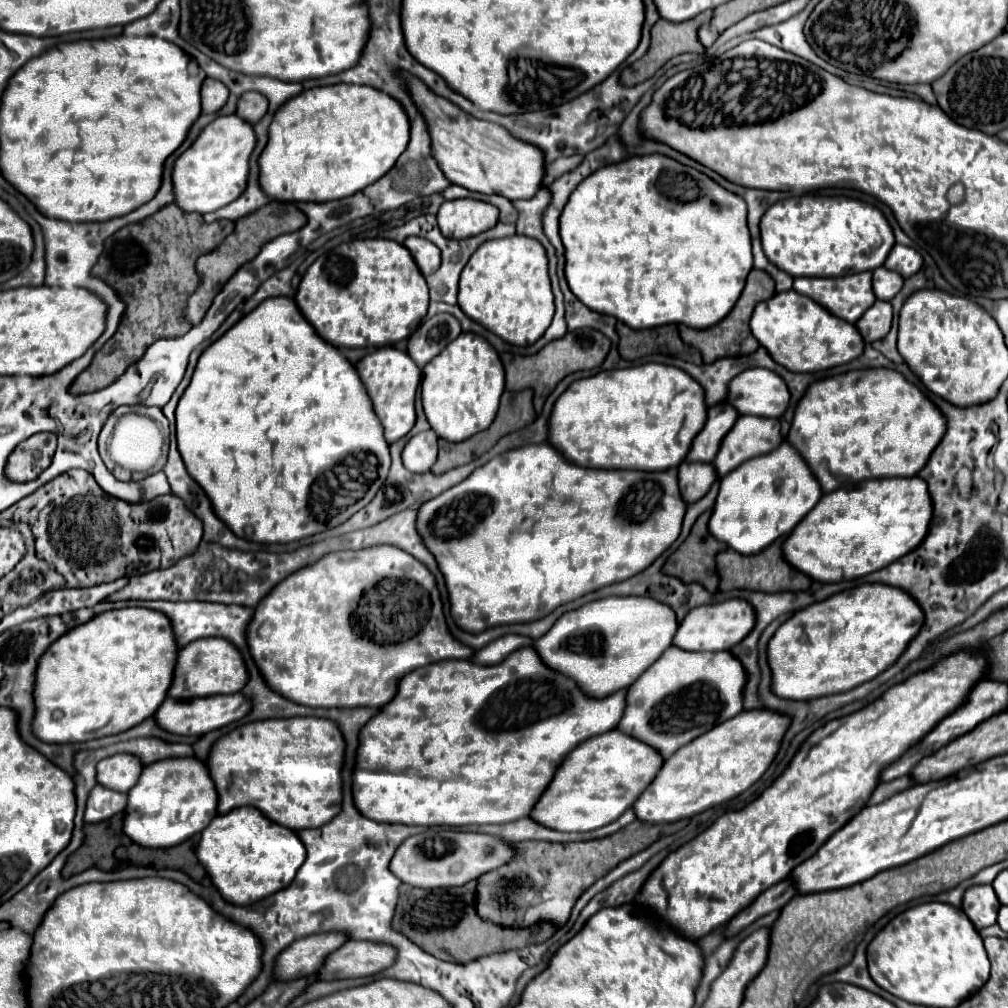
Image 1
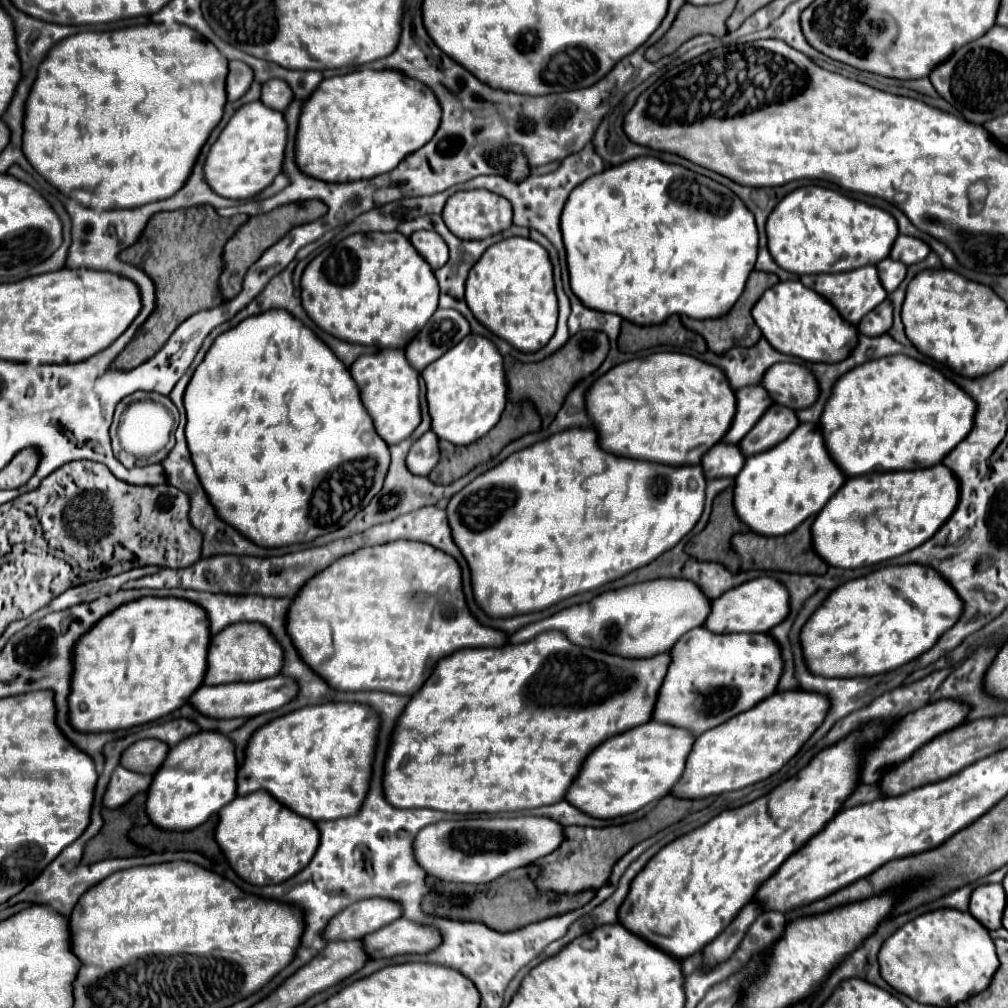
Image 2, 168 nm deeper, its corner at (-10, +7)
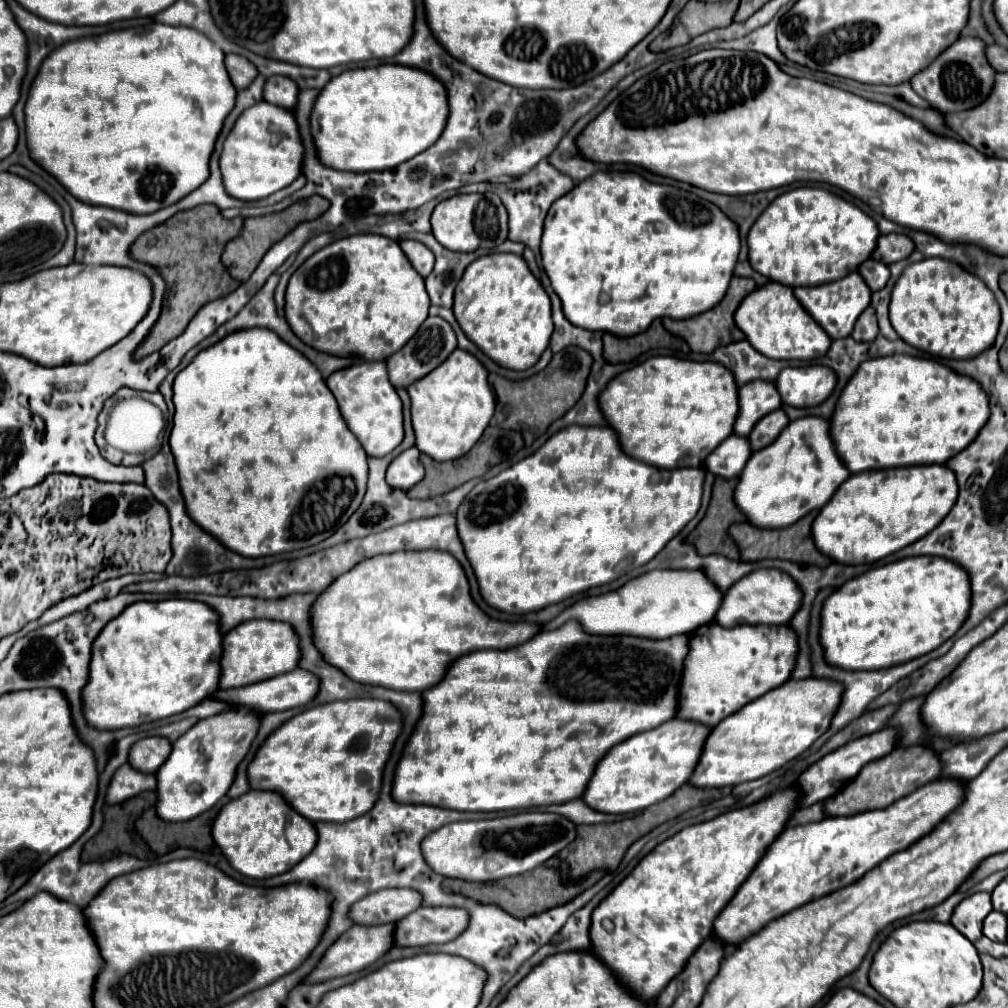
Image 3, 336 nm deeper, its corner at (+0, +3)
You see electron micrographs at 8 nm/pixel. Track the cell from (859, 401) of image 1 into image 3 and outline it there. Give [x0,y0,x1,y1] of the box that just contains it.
[831,353,989,473]

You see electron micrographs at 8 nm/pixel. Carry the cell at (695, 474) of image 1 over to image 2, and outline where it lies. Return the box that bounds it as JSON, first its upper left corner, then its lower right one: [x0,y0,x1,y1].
[701,443,745,479]

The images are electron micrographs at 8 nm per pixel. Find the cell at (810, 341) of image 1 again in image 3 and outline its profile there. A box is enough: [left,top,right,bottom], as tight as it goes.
[735,283,831,361]

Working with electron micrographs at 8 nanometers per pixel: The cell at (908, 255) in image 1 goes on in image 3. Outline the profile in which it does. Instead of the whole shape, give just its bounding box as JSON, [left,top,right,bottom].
[871,233,915,265]

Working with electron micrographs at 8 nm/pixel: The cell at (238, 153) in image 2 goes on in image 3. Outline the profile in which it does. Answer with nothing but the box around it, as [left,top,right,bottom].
[221,101,305,201]

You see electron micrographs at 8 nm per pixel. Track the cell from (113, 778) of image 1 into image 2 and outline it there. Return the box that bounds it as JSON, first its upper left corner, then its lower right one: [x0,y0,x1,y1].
[121,739,169,775]

